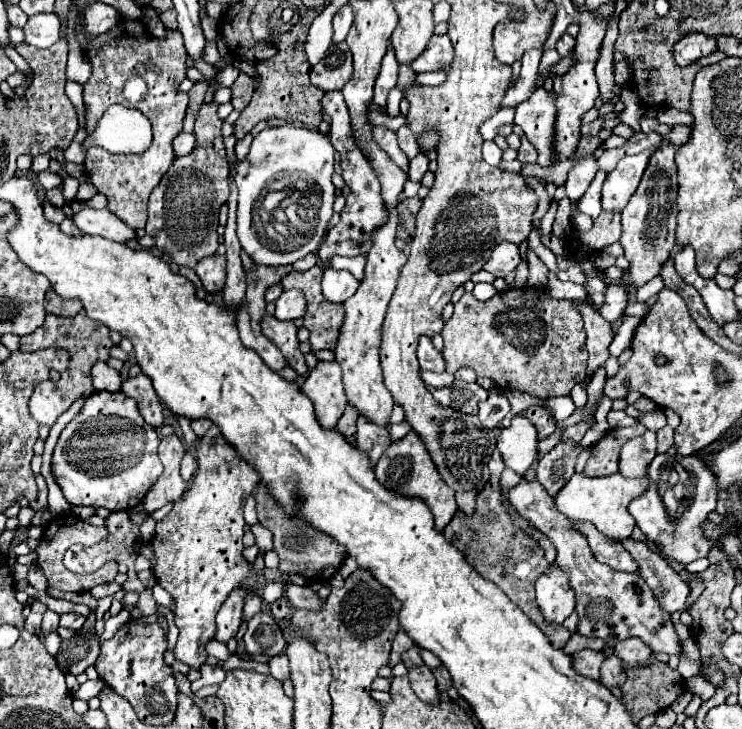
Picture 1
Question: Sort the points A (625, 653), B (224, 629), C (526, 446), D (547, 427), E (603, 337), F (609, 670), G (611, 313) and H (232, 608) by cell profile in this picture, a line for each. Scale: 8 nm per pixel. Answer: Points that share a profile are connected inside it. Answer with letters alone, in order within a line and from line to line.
A
B H
C
D
E
F
G

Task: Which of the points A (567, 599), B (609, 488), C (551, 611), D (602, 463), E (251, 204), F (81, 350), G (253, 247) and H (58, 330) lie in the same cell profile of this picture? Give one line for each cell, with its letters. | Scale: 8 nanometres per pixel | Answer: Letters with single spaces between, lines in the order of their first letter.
A C
B
D
E G
F H

